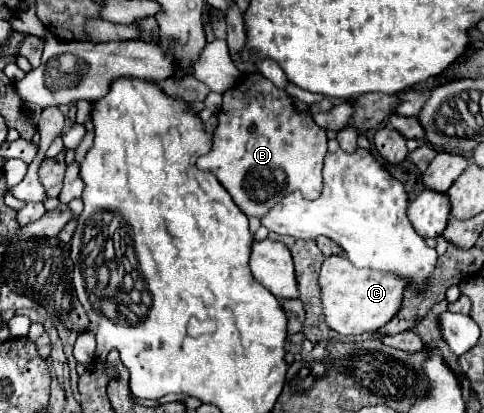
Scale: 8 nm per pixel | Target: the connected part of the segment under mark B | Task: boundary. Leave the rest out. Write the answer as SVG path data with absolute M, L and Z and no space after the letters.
M259 72L247 74L247 78L227 90L223 94L223 104L219 110L219 124L213 132L213 148L197 160L199 170L211 172L217 176L217 180L223 184L223 188L229 190L235 204L247 214L257 216L267 214L275 202L285 198L287 194L299 190L307 200L313 200L323 190L323 158L327 154L327 134L321 126L315 124L311 112L297 110L293 98L279 90L273 82L267 82Z

